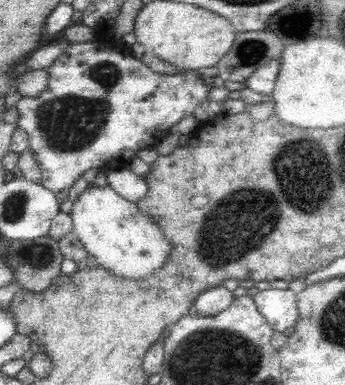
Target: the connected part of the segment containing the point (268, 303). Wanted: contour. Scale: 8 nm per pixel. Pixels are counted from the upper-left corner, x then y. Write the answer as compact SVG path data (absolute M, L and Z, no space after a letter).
M267 289L255 295L255 305L265 321L279 333L291 329L299 321L297 293L291 289Z

